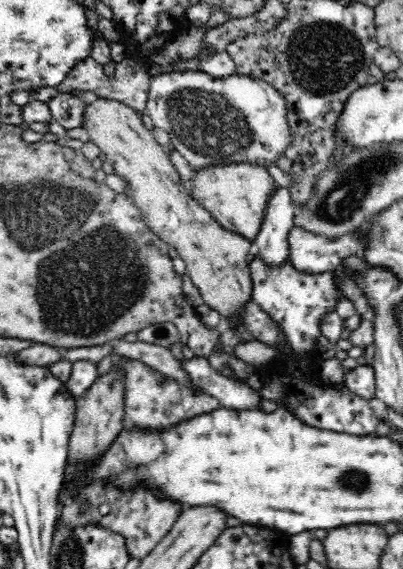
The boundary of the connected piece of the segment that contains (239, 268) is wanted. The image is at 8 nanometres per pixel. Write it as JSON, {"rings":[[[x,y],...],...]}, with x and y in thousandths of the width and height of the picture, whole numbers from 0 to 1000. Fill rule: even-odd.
{"rings":[[[238,172],[208,195],[203,223],[278,288],[280,304],[313,320],[308,343],[342,366],[352,390],[417,434],[437,438],[506,534],[541,548],[548,576],[593,583],[591,605],[625,599],[598,562],[610,534],[628,525],[628,494],[610,460],[620,422],[556,402],[484,351],[422,285],[419,271],[402,264],[402,255],[328,188],[280,174]]]}

